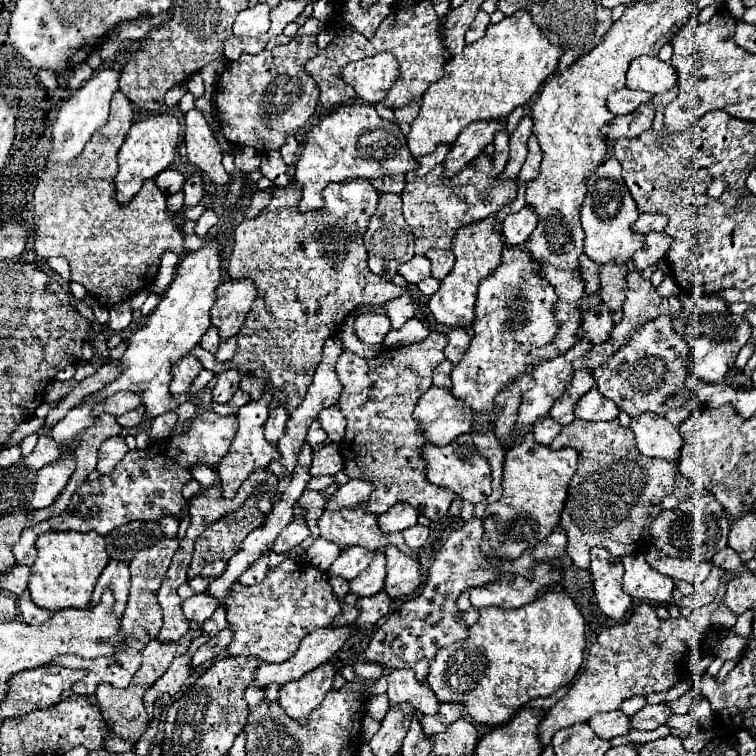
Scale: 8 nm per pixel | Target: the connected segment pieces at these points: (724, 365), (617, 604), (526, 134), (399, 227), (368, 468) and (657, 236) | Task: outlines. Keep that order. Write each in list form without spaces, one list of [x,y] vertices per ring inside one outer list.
[[[692,292],[682,294],[682,310],[672,318],[674,332],[690,346],[690,358],[686,362],[688,370],[694,372],[702,382],[724,384],[726,374],[732,372],[734,360],[740,348],[748,342],[752,326],[744,316],[734,316],[728,310],[728,302],[718,296],[692,296]]]
[[[592,548],[590,558],[590,574],[598,606],[606,616],[620,622],[632,604],[632,598],[622,592],[624,566],[620,558],[610,556],[604,548]]]
[[[524,116],[524,120],[520,120],[518,128],[514,130],[512,138],[510,138],[510,158],[508,158],[508,164],[504,168],[504,178],[506,180],[512,180],[512,178],[518,178],[520,174],[520,168],[526,160],[526,154],[528,154],[528,148],[526,148],[526,142],[532,134],[532,118],[530,116]]]
[[[380,194],[380,202],[376,212],[370,218],[370,226],[364,234],[364,246],[368,250],[368,266],[374,274],[382,276],[384,280],[392,280],[402,262],[414,256],[414,236],[410,226],[402,216],[402,198],[400,194]]]
[[[432,332],[422,342],[410,346],[382,348],[374,358],[360,358],[348,350],[344,350],[338,358],[336,372],[344,386],[338,406],[348,420],[340,450],[346,458],[346,474],[374,484],[374,492],[366,506],[368,512],[382,514],[396,502],[408,502],[422,516],[440,520],[446,516],[452,500],[456,498],[450,488],[428,482],[426,464],[420,456],[428,440],[424,440],[424,432],[414,420],[414,406],[418,398],[432,386],[434,368],[446,360],[446,344],[446,334]]]
[[[648,232],[644,248],[640,248],[636,252],[636,256],[632,256],[636,270],[642,272],[642,270],[654,266],[668,252],[670,244],[672,244],[672,238],[668,238],[664,232]]]

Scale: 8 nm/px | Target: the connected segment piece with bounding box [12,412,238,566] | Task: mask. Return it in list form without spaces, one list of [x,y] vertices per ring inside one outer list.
[[[202,412],[188,424],[186,432],[182,432],[180,436],[150,444],[146,450],[128,452],[108,476],[102,476],[100,480],[86,480],[72,494],[68,508],[60,516],[56,518],[52,516],[32,528],[26,528],[20,540],[12,546],[16,564],[24,564],[24,566],[34,564],[36,560],[34,542],[40,532],[96,530],[100,536],[106,536],[114,528],[132,520],[160,520],[162,514],[170,514],[178,520],[186,504],[186,500],[182,498],[182,486],[188,480],[192,480],[194,464],[200,462],[208,468],[218,466],[218,462],[230,448],[236,428],[238,428],[236,416],[220,416],[216,412]]]

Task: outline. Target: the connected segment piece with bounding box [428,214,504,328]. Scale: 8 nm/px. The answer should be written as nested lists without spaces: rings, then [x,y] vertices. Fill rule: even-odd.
[[[496,214],[484,220],[478,220],[476,224],[468,224],[456,232],[454,248],[452,248],[456,256],[456,264],[452,272],[440,282],[438,292],[428,302],[434,318],[440,324],[460,328],[460,326],[470,326],[474,322],[474,300],[476,300],[478,284],[496,270],[502,258],[504,240],[502,240],[502,232],[498,232],[494,224],[496,224]]]

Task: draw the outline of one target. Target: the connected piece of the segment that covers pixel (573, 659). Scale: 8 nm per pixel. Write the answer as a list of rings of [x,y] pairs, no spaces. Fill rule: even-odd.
[[[546,592],[534,602],[514,610],[482,608],[478,622],[468,628],[468,638],[442,648],[432,658],[426,682],[440,702],[460,702],[472,720],[488,726],[498,726],[506,724],[512,714],[528,700],[552,696],[558,688],[572,682],[582,666],[584,648],[586,638],[580,608],[564,592]]]

